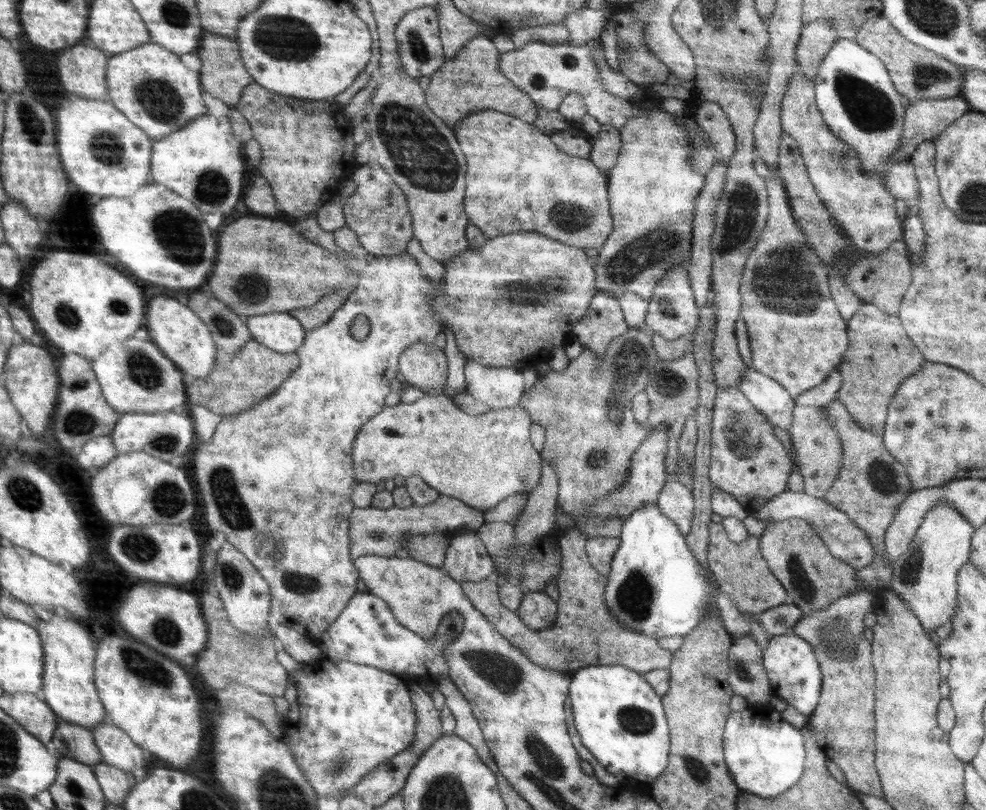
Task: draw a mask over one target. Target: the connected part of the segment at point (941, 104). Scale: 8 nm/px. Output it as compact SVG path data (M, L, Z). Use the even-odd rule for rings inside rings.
M962 96L945 99L922 99L905 108L903 133L893 158L910 157L925 140L933 141L953 120L970 110Z

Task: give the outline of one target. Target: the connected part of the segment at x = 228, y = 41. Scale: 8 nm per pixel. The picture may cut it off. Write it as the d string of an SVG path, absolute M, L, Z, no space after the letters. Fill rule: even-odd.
M203 30L201 43L197 49L202 63L202 72L199 73L201 87L214 98L220 98L224 104L234 107L240 100L243 88L253 83L241 59L239 44L235 39Z

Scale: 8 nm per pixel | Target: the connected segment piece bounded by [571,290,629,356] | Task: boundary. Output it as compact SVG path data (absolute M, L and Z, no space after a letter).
M598 290L586 314L576 322L572 335L576 342L603 356L609 342L625 334L625 318L619 299L603 290Z

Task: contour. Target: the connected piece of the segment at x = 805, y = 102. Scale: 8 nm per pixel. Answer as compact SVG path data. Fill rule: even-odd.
M798 68L788 81L781 102L780 118L781 129L799 146L810 182L820 201L842 227L844 234L848 235L856 251L878 255L886 251L893 240L903 240L902 221L896 216L894 198L890 198L878 175L863 173L857 152L828 128L815 101L814 83Z

